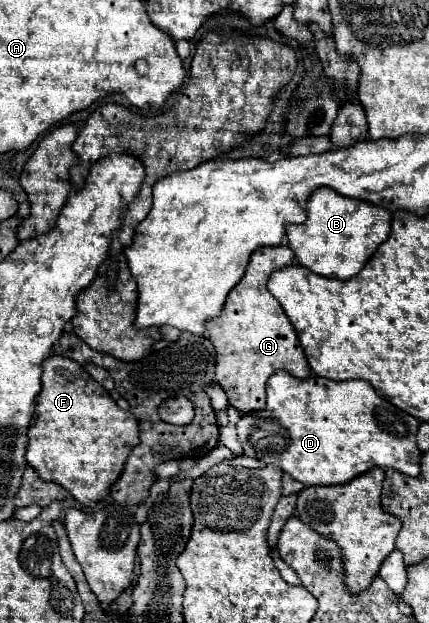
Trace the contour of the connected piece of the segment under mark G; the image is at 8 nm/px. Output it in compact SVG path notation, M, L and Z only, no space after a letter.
M288 245L260 247L254 251L244 277L228 293L222 313L206 321L206 339L212 341L216 351L216 383L226 391L228 403L240 415L256 413L266 407L264 387L268 377L278 369L288 371L296 379L312 377L312 369L306 363L292 323L288 321L280 303L266 289L270 275L276 269L288 267L292 263L294 253L288 249Z

